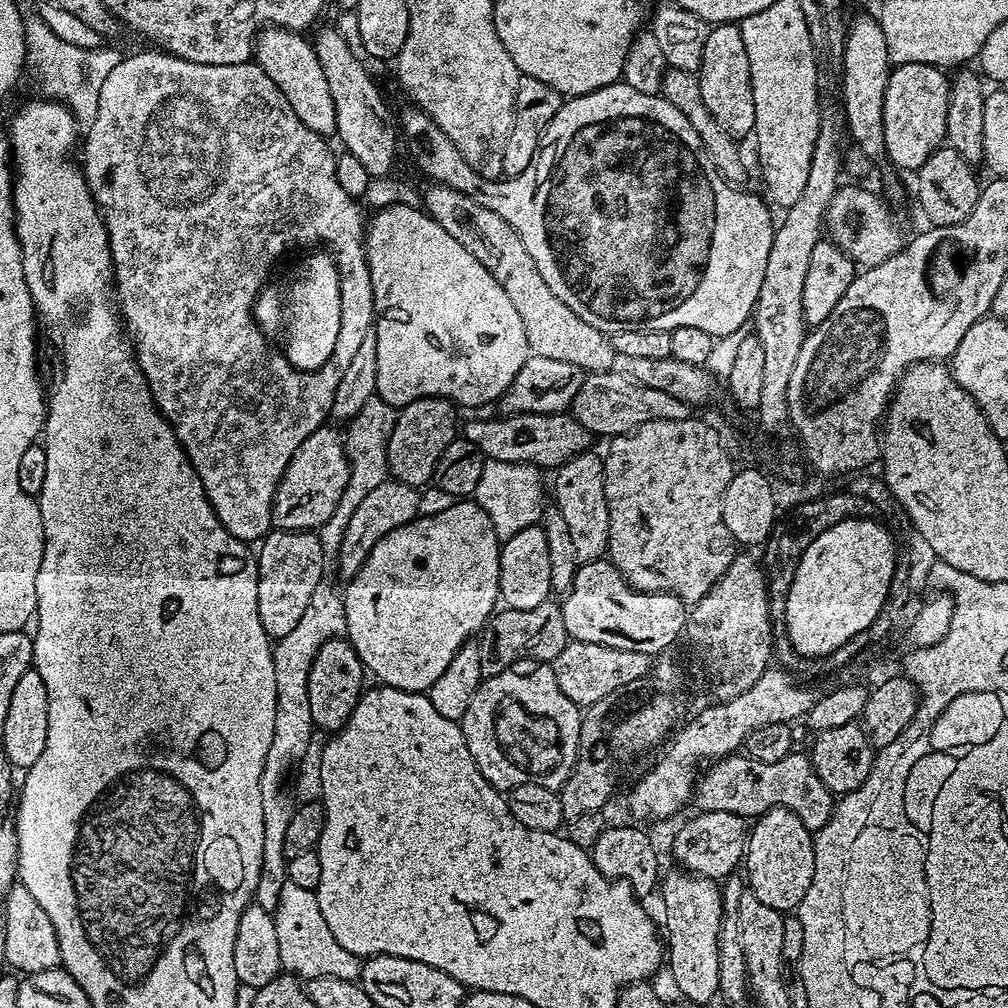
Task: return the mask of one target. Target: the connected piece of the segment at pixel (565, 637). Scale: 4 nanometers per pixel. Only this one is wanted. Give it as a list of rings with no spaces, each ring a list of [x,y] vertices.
[[[549,598],[542,602],[542,606],[534,606],[531,610],[514,610],[505,607],[493,615],[483,633],[484,640],[479,641],[482,654],[482,677],[497,676],[515,669],[523,665],[520,664],[523,660],[551,662],[554,658],[558,658],[558,654],[562,654],[570,637],[566,630],[566,622],[562,618],[560,604],[554,601],[555,599]]]

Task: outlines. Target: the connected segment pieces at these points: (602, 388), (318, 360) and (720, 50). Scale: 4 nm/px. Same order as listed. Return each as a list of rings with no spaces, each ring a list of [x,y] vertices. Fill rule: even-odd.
[[[594,372],[585,375],[582,386],[574,398],[571,415],[590,434],[615,438],[635,432],[641,424],[651,420],[687,420],[689,405],[662,390],[650,390],[650,386],[636,384],[617,372]]]
[[[320,250],[307,253],[308,256],[288,278],[265,285],[261,291],[260,307],[257,309],[257,316],[260,316],[264,325],[263,332],[281,344],[284,355],[295,368],[304,371],[314,371],[329,360],[340,329],[339,274],[331,255],[325,251],[322,251],[323,253],[318,251]]]
[[[739,23],[709,27],[698,75],[706,110],[714,114],[714,122],[718,122],[718,126],[734,138],[741,138],[747,132],[749,135],[756,126],[754,90],[750,78],[750,58],[746,54],[746,42],[742,42]]]

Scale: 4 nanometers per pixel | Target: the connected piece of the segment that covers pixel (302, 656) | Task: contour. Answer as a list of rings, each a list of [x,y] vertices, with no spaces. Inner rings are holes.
[[[374,395],[368,399],[366,406],[362,406],[362,410],[358,410],[356,416],[347,421],[346,431],[343,433],[344,449],[348,451],[346,490],[342,498],[338,498],[338,506],[334,506],[334,514],[330,514],[327,522],[318,529],[324,572],[319,578],[318,585],[314,586],[310,603],[306,606],[301,621],[294,626],[293,630],[290,630],[289,634],[275,641],[280,652],[284,652],[284,672],[288,672],[288,660],[292,660],[292,664],[300,664],[300,668],[310,668],[322,645],[328,640],[341,637],[347,631],[343,593],[340,586],[336,584],[335,576],[340,545],[342,545],[347,522],[353,517],[354,510],[361,505],[362,498],[365,498],[370,490],[377,489],[380,482],[389,479],[388,443],[390,434],[394,430],[396,413],[397,409],[387,404],[381,396]],[[288,652],[292,652],[292,656],[288,656]]]

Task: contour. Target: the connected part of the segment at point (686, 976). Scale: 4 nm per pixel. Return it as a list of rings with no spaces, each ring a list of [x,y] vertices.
[[[683,870],[675,871],[665,871],[658,884],[658,897],[660,896],[661,902],[664,903],[662,928],[666,933],[666,967],[674,972],[675,981],[678,982],[683,999],[694,1002],[697,1006],[704,1006],[712,999],[717,999],[720,990],[718,926],[722,920],[722,888],[717,881],[705,880]]]

